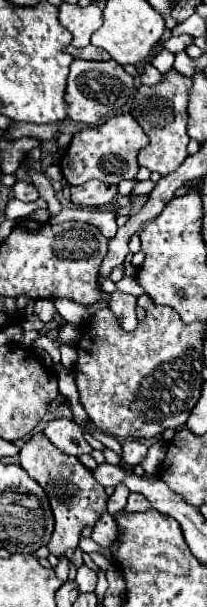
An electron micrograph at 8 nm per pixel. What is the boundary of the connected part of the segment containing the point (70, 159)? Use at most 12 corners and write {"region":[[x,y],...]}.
{"region":[[131,115],[75,133],[69,185],[135,179],[147,137]]}

